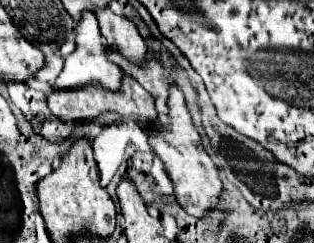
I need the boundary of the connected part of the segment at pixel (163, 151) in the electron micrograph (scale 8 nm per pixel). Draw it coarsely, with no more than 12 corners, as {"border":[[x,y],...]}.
{"border":[[169,84],[161,130],[145,130],[177,204],[201,218],[221,192],[183,92]]}

